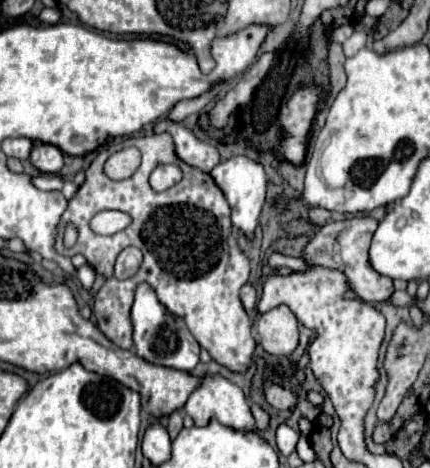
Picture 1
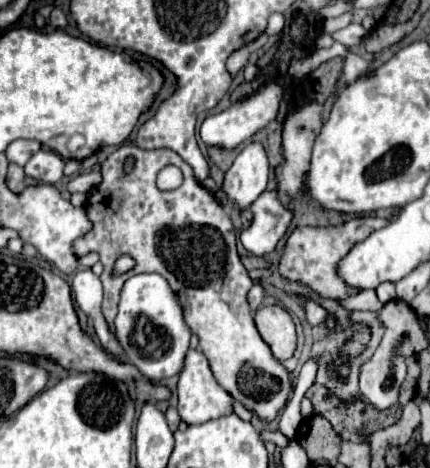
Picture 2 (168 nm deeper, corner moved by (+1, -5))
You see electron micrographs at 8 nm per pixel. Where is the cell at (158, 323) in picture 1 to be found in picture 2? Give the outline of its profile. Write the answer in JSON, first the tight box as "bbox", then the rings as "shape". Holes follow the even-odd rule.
{"bbox":[116,274,190,382],"shape":[[[136,274],[124,284],[116,316],[116,338],[128,360],[148,380],[158,382],[180,374],[190,348],[190,330],[184,324],[176,294],[160,274]]]}

